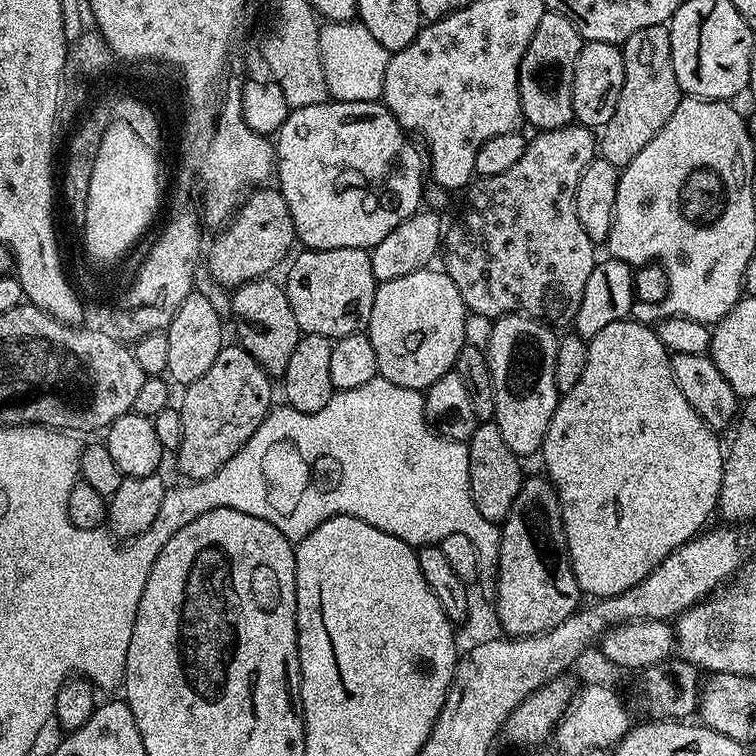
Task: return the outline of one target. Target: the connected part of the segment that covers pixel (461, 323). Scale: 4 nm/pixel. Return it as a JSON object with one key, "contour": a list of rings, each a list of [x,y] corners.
{"contour":[[[435,267],[419,268],[402,278],[385,280],[377,283],[374,294],[374,306],[370,310],[366,334],[374,346],[376,371],[398,386],[426,390],[442,374],[453,371],[458,354],[465,346],[464,327],[466,326],[466,309],[458,286],[448,277],[448,273]]]}

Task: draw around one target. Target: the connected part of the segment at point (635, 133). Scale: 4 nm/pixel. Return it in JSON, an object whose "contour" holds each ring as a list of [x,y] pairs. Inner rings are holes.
{"contour":[[[665,25],[646,26],[622,45],[624,54],[624,81],[622,94],[618,94],[618,106],[614,106],[614,118],[606,122],[598,132],[599,159],[610,162],[621,170],[638,154],[642,146],[670,122],[670,114],[678,110],[682,93],[674,74],[674,62],[670,50],[670,34]]]}

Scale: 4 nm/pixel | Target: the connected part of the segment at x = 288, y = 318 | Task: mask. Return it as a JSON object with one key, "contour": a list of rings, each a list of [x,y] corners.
{"contour":[[[261,278],[246,282],[231,293],[232,317],[236,322],[236,336],[241,348],[245,348],[258,361],[260,368],[267,376],[283,377],[294,346],[298,346],[301,338],[298,322],[294,322],[294,310],[290,310],[290,302],[286,298],[283,287],[275,284],[272,278]]]}

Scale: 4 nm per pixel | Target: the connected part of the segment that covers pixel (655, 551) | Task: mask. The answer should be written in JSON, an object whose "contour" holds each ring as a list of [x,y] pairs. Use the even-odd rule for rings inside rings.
{"contour":[[[625,318],[618,322],[610,322],[599,334],[588,341],[586,354],[586,370],[582,370],[582,378],[578,378],[574,390],[563,393],[559,397],[556,409],[552,415],[550,426],[546,430],[542,457],[544,468],[549,480],[556,488],[560,499],[560,509],[564,519],[564,533],[568,543],[568,561],[572,563],[574,578],[578,582],[581,593],[592,595],[592,598],[617,596],[630,586],[642,582],[659,566],[664,559],[678,546],[682,546],[705,527],[704,524],[717,511],[722,490],[722,474],[724,473],[725,449],[720,449],[720,440],[715,431],[709,427],[699,412],[686,400],[678,388],[671,370],[672,357],[668,349],[656,337],[655,331],[647,323],[635,318]]]}

